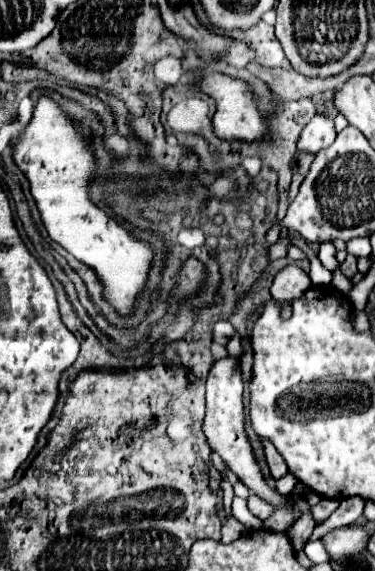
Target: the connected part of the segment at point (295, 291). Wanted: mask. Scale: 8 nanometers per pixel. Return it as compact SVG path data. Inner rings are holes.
M288 264L286 268L282 268L270 288L272 298L282 306L281 318L286 320L291 317L292 311L290 304L292 300L300 298L308 288L312 286L310 276L296 264Z

